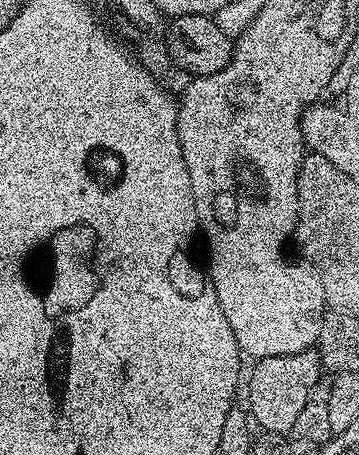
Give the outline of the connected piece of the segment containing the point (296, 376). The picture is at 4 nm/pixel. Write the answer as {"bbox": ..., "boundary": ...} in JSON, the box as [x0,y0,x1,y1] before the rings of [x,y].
{"bbox":[247,349,321,435],"boundary":[[[318,349],[302,350],[289,356],[269,356],[258,359],[251,370],[251,383],[247,386],[247,398],[251,401],[249,412],[257,416],[260,431],[290,435],[297,415],[305,408],[309,392],[321,380]]]}

